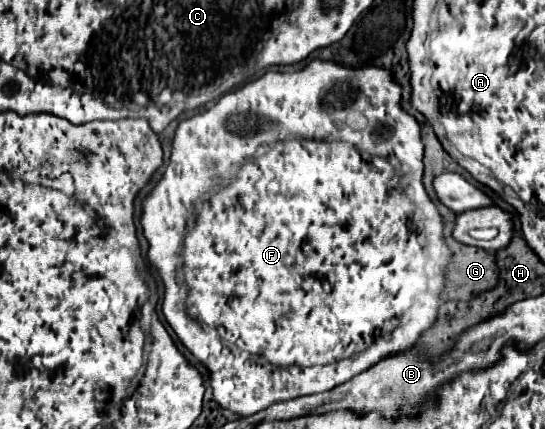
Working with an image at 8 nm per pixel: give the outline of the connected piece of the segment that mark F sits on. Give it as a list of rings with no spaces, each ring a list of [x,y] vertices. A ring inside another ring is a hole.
[[[312,59],[300,71],[292,73],[268,71],[258,79],[246,81],[244,85],[240,85],[240,89],[223,95],[214,107],[206,109],[204,113],[182,119],[176,127],[176,137],[172,141],[168,167],[162,179],[152,187],[152,191],[142,201],[140,225],[150,245],[148,261],[156,267],[164,283],[163,314],[174,333],[178,335],[180,343],[208,369],[210,373],[208,383],[212,387],[214,401],[222,409],[228,409],[232,413],[258,413],[278,401],[288,401],[294,397],[332,389],[334,385],[340,385],[342,381],[348,381],[350,377],[370,369],[388,355],[396,355],[410,349],[414,341],[418,341],[420,335],[432,327],[437,319],[441,305],[440,294],[443,290],[438,286],[446,281],[446,271],[448,265],[452,263],[452,251],[444,237],[442,215],[438,213],[438,207],[428,197],[422,183],[424,141],[422,137],[418,137],[418,133],[358,133],[358,145],[354,145],[354,141],[346,141],[346,137],[330,133],[330,129],[348,129],[346,115],[352,111],[358,111],[368,119],[366,129],[420,129],[420,123],[402,109],[402,85],[396,83],[392,71],[376,65],[364,65],[354,69],[334,59]],[[242,151],[246,153],[246,161],[236,165],[238,169],[234,181],[228,185],[220,185],[218,191],[212,193],[208,201],[202,201],[212,187],[212,179],[222,179],[232,175],[232,165],[234,165],[232,161],[238,155],[242,155]],[[390,157],[406,157],[406,161],[390,161]]]

